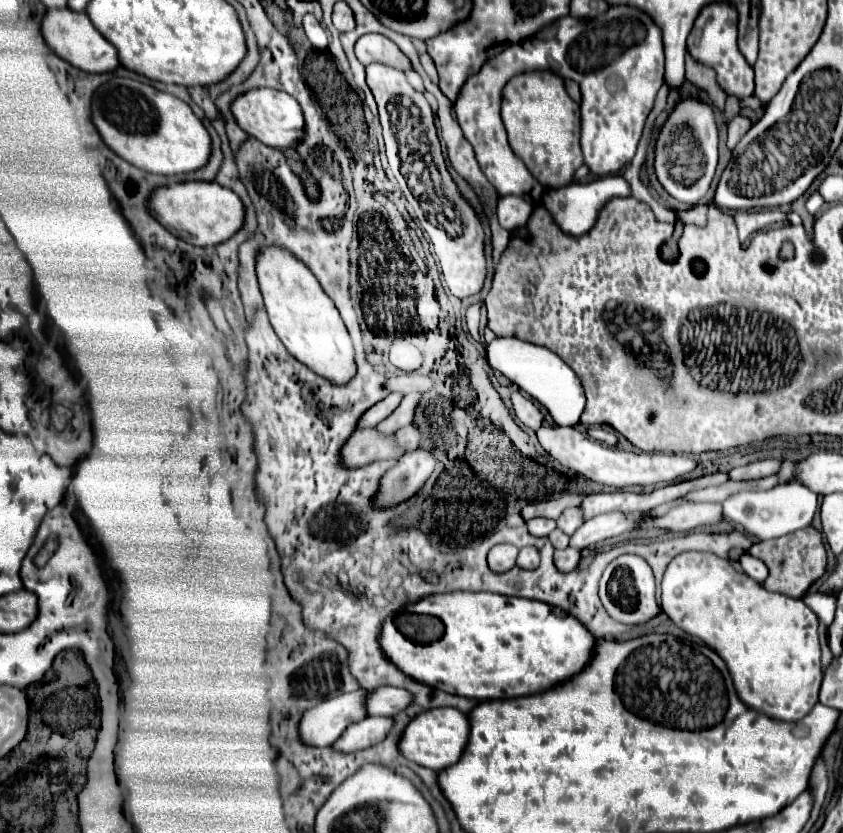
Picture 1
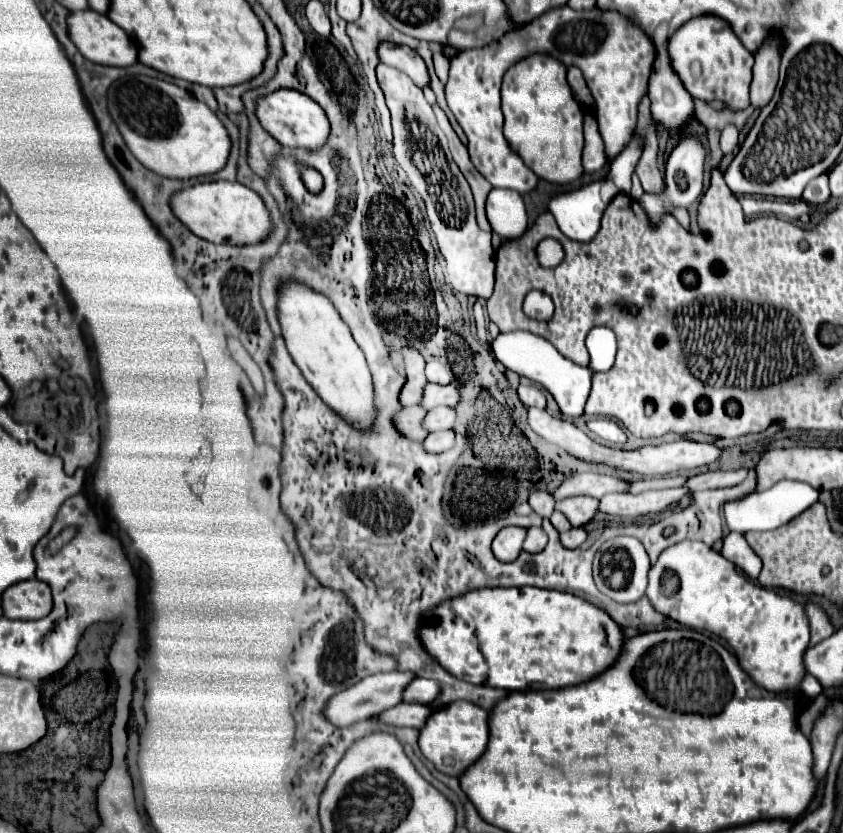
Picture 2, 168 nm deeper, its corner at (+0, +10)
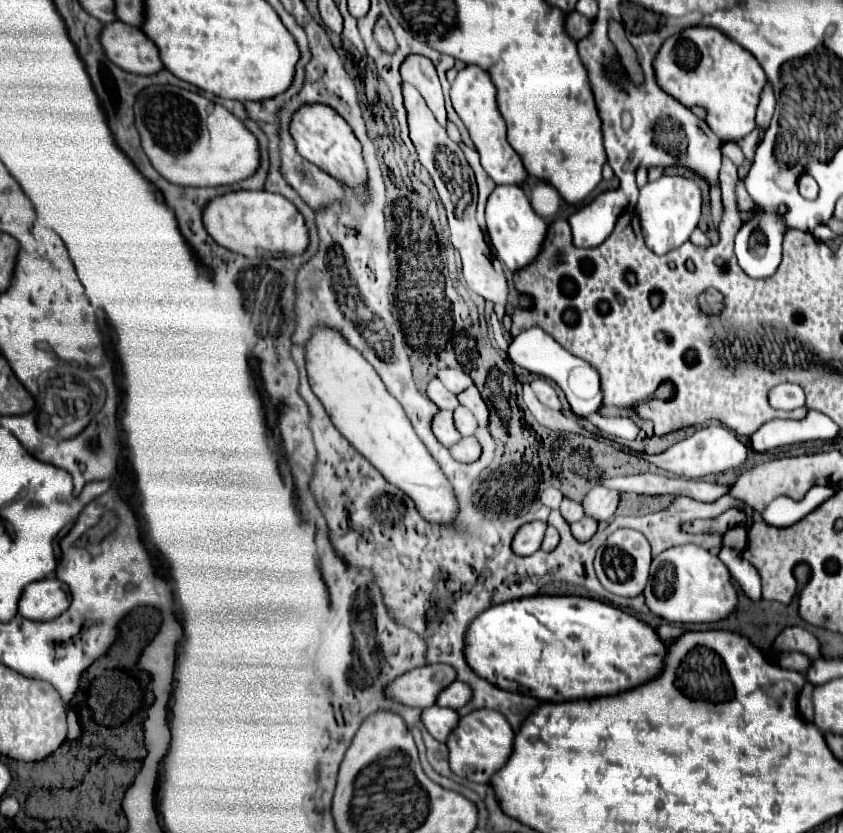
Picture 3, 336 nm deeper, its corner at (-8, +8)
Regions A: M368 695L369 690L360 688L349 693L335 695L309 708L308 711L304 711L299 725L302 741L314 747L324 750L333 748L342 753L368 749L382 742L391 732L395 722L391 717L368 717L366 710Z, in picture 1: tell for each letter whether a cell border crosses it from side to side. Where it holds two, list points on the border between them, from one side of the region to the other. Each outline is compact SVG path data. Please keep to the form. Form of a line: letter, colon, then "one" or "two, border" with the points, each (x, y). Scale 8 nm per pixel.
A: two, border (367, 717), (353, 723), (333, 743), (332, 747)

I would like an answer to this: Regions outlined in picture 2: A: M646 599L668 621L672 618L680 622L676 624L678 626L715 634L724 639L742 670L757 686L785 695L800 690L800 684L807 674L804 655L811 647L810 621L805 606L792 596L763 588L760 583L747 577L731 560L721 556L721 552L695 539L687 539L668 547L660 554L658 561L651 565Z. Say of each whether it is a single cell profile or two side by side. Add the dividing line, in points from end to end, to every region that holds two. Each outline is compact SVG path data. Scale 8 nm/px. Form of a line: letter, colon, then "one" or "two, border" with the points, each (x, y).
A: one

